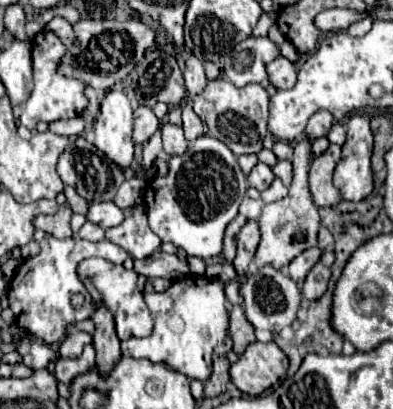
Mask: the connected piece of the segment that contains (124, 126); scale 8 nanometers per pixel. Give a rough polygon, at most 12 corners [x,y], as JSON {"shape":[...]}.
{"shape":[[110,89],[94,121],[94,145],[128,169],[132,103]]}

